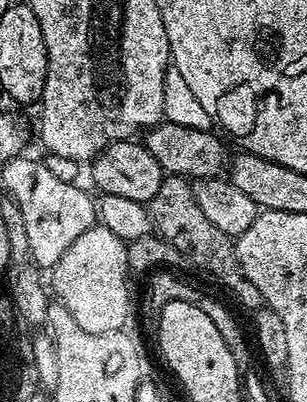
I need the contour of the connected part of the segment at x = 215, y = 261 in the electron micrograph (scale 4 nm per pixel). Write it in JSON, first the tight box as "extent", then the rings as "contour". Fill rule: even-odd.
{"extent":[148,176,264,312],"contour":[[[181,176],[164,177],[157,194],[148,203],[152,223],[163,240],[169,242],[184,259],[195,267],[215,276],[233,295],[241,299],[249,312],[264,307],[263,295],[253,282],[243,275],[236,261],[234,241],[207,219],[194,198],[192,183]]]}

